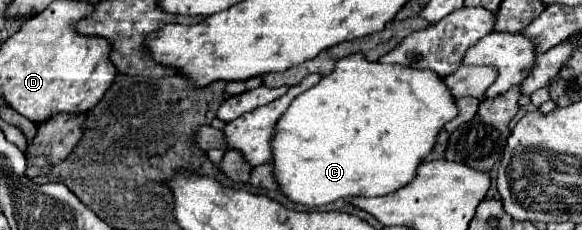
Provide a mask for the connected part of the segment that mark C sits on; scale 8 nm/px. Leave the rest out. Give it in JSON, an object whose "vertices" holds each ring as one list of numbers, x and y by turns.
{"vertices":[[362,52,342,58,332,74,324,76,316,86,302,92,278,120,274,144,274,174,292,202,306,206,322,206,346,196,384,196,414,180,424,156,436,144,444,124,458,116,454,98,446,94,442,78,430,70,410,70,410,66,394,66,370,62]]}

